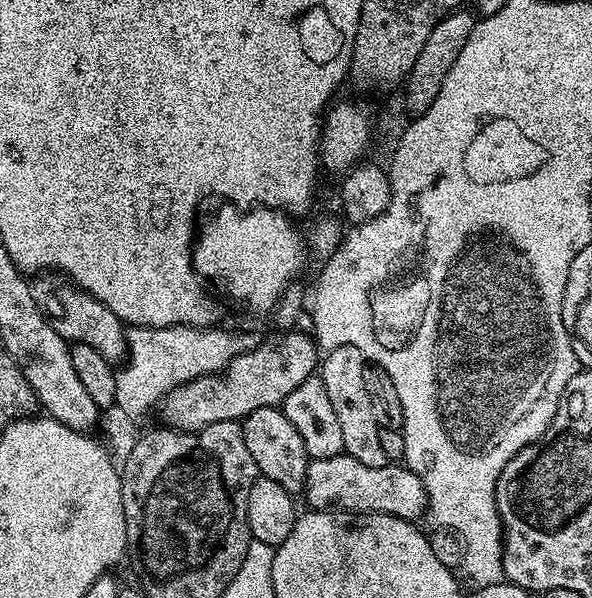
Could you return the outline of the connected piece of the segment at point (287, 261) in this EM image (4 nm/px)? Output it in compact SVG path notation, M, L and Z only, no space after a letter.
M223 204L220 205L220 207L220 210L213 211L212 214L204 220L204 222L202 219L201 225L198 227L197 237L193 242L193 261L195 264L195 272L199 275L200 279L206 280L208 283L210 283L209 281L216 282L216 284L219 285L229 297L236 298L239 302L244 302L249 309L256 310L259 314L270 315L278 305L279 298L285 292L287 286L300 277L298 274L302 272L303 265L306 264L307 260L309 261L308 239L305 237L304 232L302 234L302 232L299 231L293 223L291 223L294 221L292 221L292 219L281 210L268 210L266 208L243 209L230 204Z

